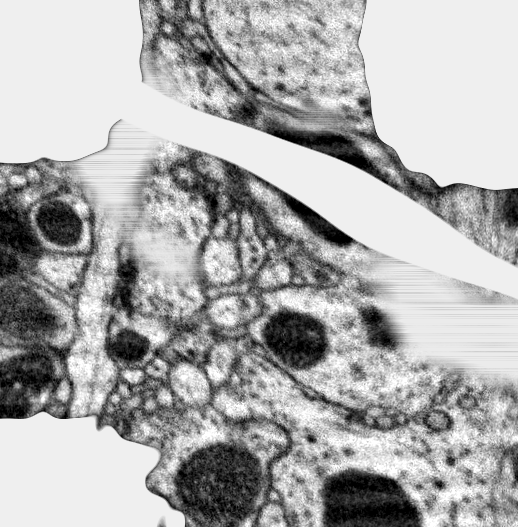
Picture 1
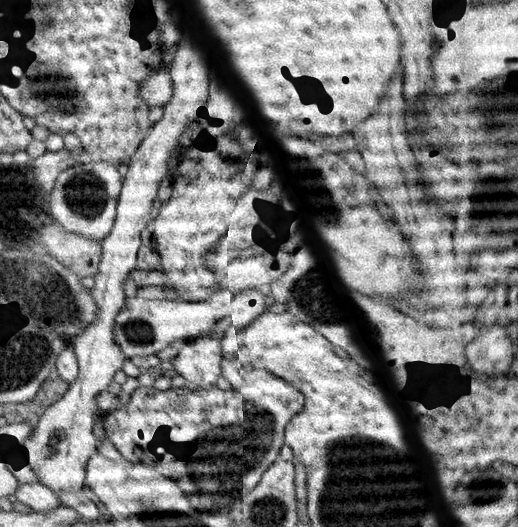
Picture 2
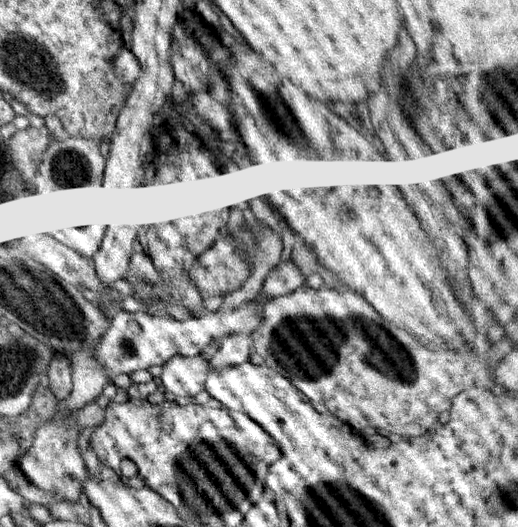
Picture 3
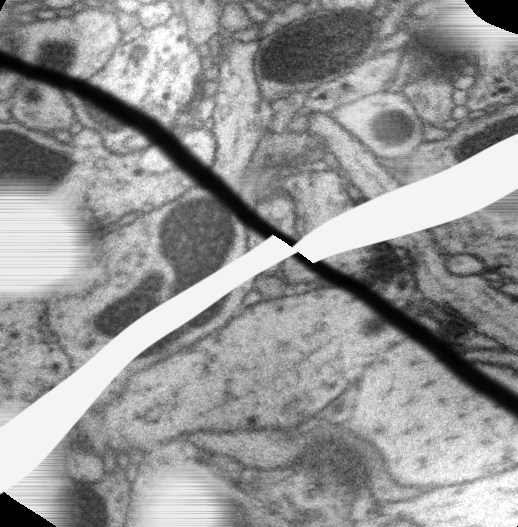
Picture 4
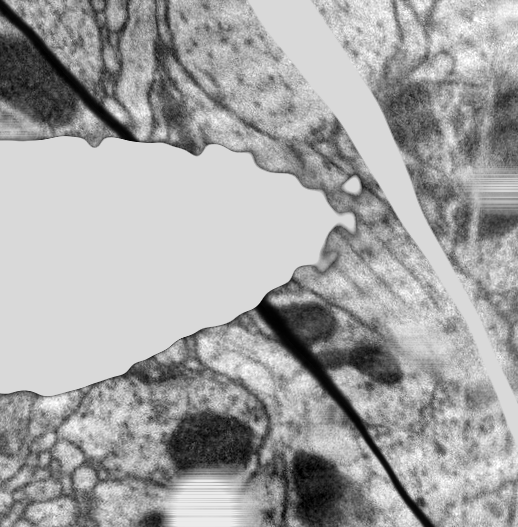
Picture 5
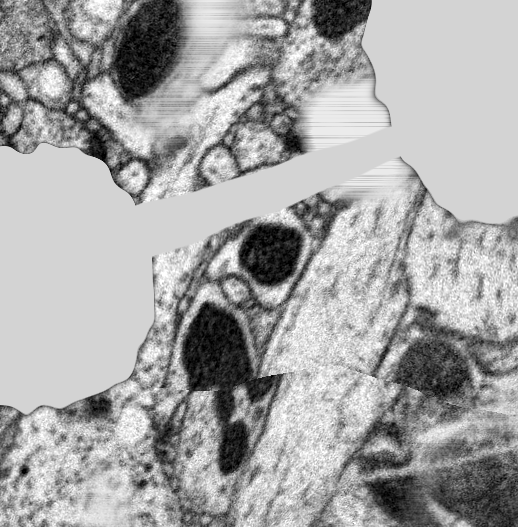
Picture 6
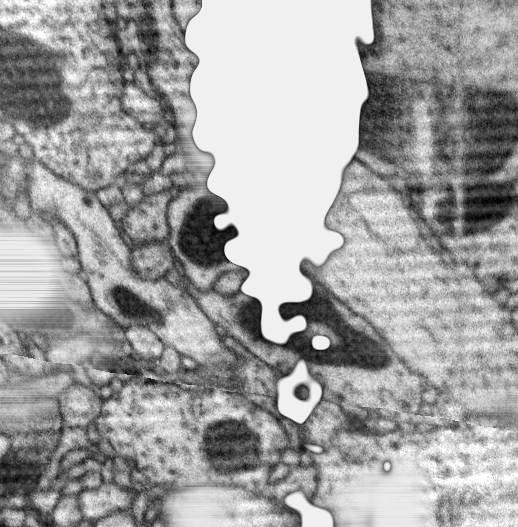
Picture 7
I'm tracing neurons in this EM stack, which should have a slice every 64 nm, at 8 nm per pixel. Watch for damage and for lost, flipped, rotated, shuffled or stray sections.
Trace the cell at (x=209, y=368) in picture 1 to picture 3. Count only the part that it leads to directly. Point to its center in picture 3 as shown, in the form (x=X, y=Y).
(x=236, y=349)

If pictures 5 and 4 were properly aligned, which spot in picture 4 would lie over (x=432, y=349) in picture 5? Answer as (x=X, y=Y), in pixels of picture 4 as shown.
(x=119, y=396)

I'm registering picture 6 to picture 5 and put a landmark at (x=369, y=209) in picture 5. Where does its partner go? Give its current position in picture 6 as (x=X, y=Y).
(x=384, y=388)

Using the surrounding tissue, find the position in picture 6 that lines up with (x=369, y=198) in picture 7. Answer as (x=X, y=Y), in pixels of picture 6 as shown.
(x=373, y=385)

